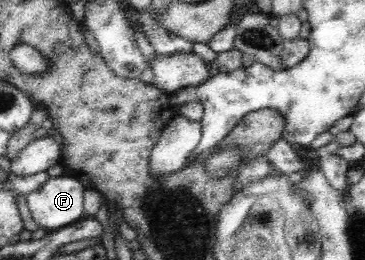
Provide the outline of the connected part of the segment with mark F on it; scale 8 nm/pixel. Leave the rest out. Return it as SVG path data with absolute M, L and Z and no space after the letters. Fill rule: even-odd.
M74 173L49 177L41 188L27 194L33 220L48 231L69 226L85 218L85 183Z

